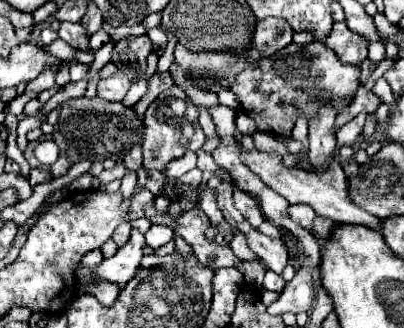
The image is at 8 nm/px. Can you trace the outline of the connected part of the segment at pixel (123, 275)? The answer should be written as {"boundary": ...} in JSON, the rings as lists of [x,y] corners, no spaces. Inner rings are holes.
{"boundary":[[[132,227],[128,243],[118,247],[114,257],[104,259],[100,265],[92,267],[92,271],[98,277],[104,277],[104,279],[124,287],[136,275],[136,269],[140,267],[140,259],[144,255],[144,245],[146,245],[144,235]]]}

